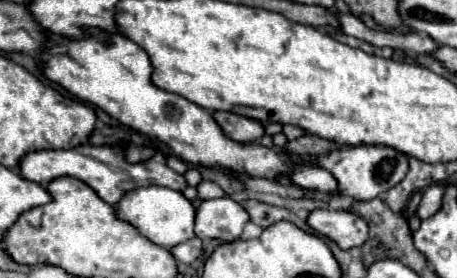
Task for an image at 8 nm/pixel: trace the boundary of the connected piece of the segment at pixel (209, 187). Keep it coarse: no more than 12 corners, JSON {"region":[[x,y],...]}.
{"region":[[212,181],[198,183],[198,199],[224,197],[226,193]]}

